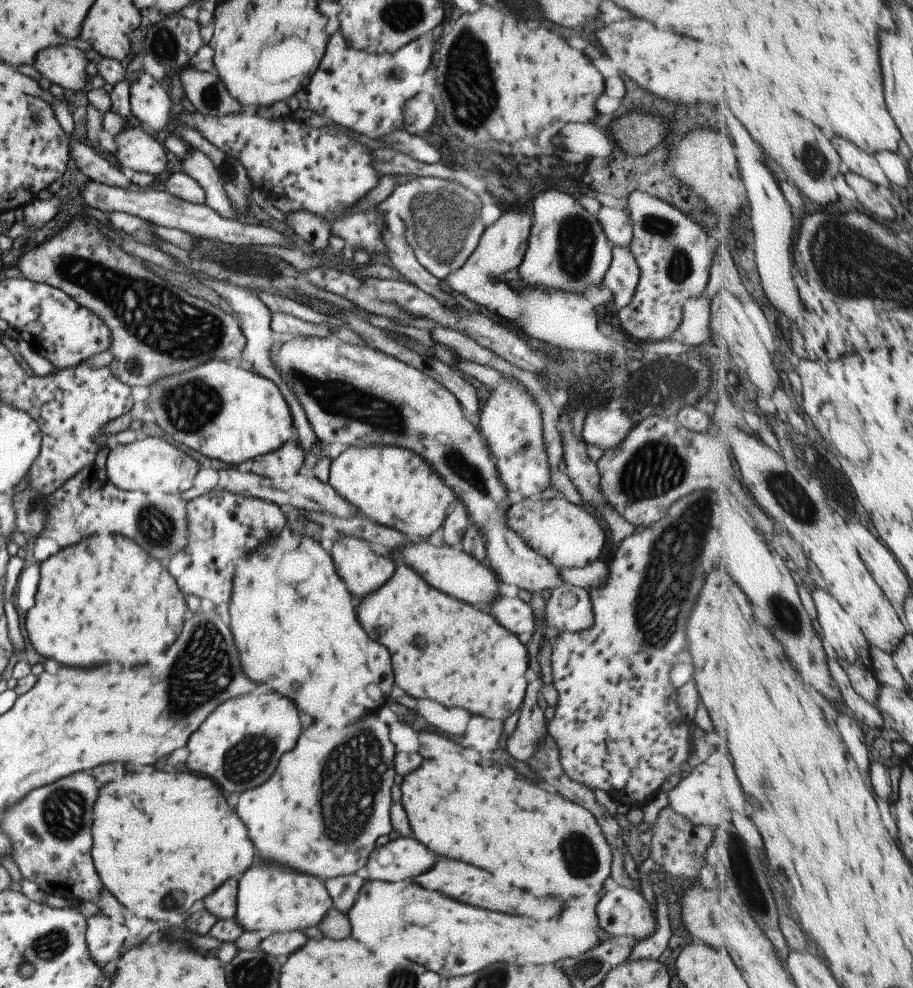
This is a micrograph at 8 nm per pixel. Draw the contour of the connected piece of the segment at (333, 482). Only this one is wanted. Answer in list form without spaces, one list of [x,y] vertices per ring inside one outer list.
[[[350,446],[338,458],[331,460],[330,480],[328,484],[334,488],[336,494],[346,502],[350,502],[360,513],[376,523],[400,530],[410,536],[430,536],[443,525],[447,514],[456,502],[454,490],[440,478],[434,468],[416,456],[414,452],[406,452],[402,448],[390,446]]]

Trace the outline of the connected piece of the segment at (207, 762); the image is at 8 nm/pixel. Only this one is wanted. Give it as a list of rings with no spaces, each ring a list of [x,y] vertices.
[[[252,692],[234,697],[218,705],[190,736],[186,766],[212,778],[226,795],[240,794],[264,784],[274,774],[282,755],[296,744],[300,730],[298,710],[286,696]]]

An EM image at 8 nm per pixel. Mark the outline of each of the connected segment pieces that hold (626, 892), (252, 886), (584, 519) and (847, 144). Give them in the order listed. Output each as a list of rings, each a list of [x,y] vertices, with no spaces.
[[[611,884],[596,905],[599,930],[608,937],[630,936],[637,942],[658,930],[658,921],[644,896],[627,887]]]
[[[255,860],[254,866],[244,872],[238,882],[238,904],[235,914],[238,924],[248,932],[303,931],[317,926],[333,907],[325,882],[316,876],[302,874],[278,864],[264,864]]]
[[[546,490],[526,498],[518,492],[515,496],[521,501],[511,503],[506,514],[508,526],[514,528],[518,536],[540,556],[544,556],[560,569],[582,568],[600,558],[606,544],[606,536],[600,522],[584,508],[568,502],[562,493],[548,499]]]
[[[838,138],[838,152],[841,153],[842,160],[844,160],[845,173],[856,172],[856,174],[861,174],[876,184],[892,186],[892,182],[890,182],[888,174],[884,172],[877,155],[870,154],[846,138]]]

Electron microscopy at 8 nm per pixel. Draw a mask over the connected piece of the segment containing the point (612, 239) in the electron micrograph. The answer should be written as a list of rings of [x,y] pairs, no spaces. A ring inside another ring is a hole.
[[[600,206],[597,219],[606,238],[613,246],[629,248],[633,238],[633,226],[628,211],[610,208],[610,206]]]

